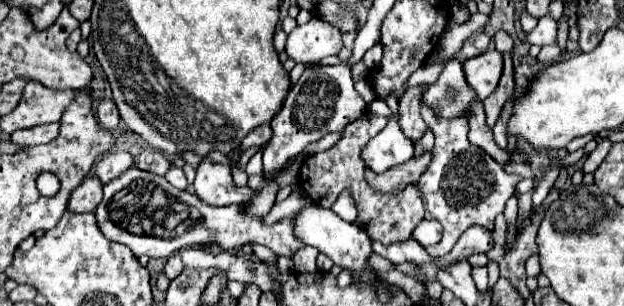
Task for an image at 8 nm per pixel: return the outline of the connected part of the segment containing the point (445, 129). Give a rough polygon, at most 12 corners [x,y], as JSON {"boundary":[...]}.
{"boundary":[[468,114],[422,116],[436,146],[418,180],[446,256],[462,232],[494,226],[518,174],[468,140]]}

